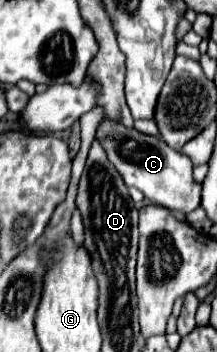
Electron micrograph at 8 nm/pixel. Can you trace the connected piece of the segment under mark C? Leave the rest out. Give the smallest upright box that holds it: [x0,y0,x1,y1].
[97,121,201,215]

